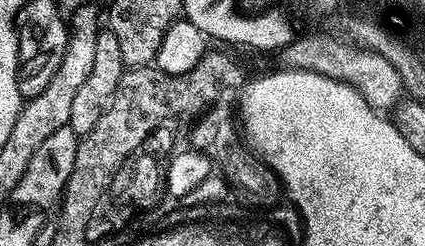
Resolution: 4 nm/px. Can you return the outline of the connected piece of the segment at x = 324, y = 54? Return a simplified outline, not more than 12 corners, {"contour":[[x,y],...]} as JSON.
{"contour":[[310,36],[282,48],[288,68],[360,91],[380,113],[398,108],[403,79],[385,57]]}

